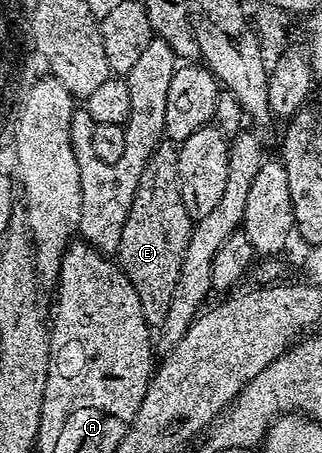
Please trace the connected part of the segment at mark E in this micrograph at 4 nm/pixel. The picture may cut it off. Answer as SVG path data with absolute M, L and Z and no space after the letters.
M163 142L153 150L145 170L141 170L141 182L137 182L137 194L129 206L129 218L125 218L125 230L121 230L121 242L117 263L133 282L137 298L141 298L141 314L149 326L162 326L169 314L169 302L173 302L173 290L181 274L181 262L185 250L189 250L189 238L193 221L181 202L181 186L177 178L179 149L174 143Z

